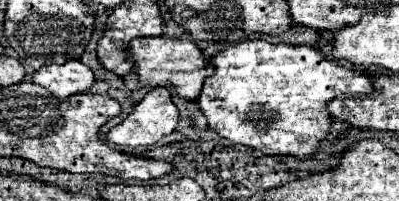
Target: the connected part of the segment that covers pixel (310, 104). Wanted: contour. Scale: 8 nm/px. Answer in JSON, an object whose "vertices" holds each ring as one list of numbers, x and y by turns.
{"vertices":[[242,41,228,47,208,59,214,65,214,75,204,81,202,93,196,99,198,107,208,119,208,129,220,137,258,149,266,155,294,155,308,157,318,147,318,141,326,137,332,121,326,111,326,103,340,95,370,95,372,81,368,75,344,69,334,61,328,61,310,45,272,45,266,41]]}

